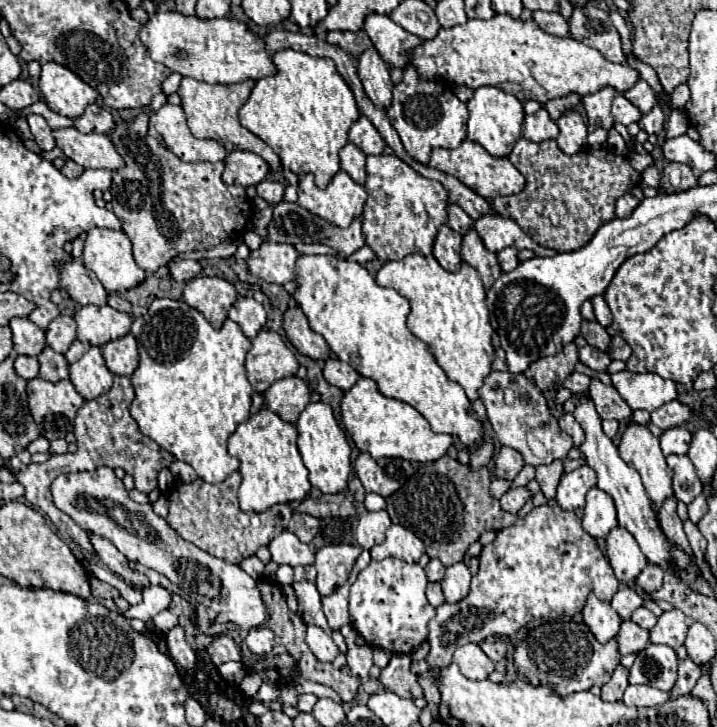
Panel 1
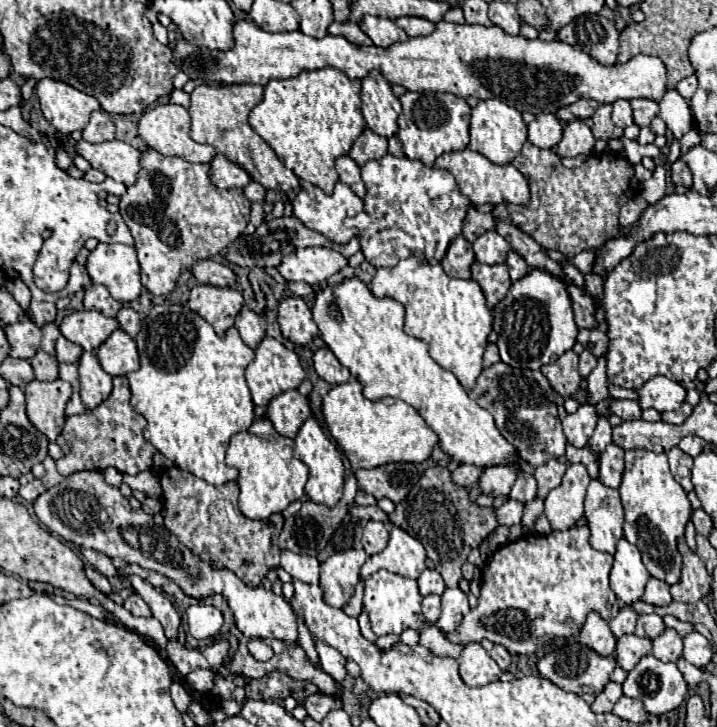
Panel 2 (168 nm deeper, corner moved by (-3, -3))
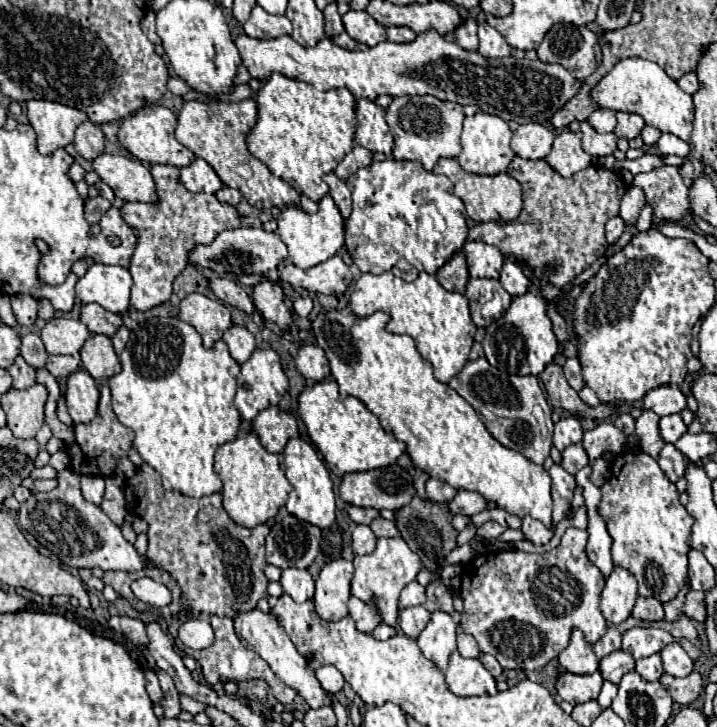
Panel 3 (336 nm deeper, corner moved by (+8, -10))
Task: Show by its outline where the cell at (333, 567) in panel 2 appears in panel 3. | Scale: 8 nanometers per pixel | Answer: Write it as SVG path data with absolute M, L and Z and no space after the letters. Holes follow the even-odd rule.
M338 558L326 564L316 578L314 606L316 614L324 620L340 620L348 614L348 598L350 598L350 580L354 568L352 562Z

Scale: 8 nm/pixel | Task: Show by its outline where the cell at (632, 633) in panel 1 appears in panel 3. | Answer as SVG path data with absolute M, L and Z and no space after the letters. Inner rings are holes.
M624 650L610 652L600 660L600 674L604 676L604 680L610 680L612 684L618 684L620 678L632 670L634 670L634 658L630 652Z

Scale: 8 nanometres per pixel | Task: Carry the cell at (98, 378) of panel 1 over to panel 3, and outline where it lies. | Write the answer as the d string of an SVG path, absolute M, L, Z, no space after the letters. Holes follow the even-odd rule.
M80 370L68 376L66 406L74 424L90 422L96 416L98 396L100 396L98 384L86 370Z

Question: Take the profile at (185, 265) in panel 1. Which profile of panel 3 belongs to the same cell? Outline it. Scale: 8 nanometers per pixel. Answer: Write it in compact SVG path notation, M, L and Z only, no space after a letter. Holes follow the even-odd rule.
M214 278L214 280L208 280L208 286L214 292L214 296L220 298L224 304L236 306L248 314L256 310L252 304L252 298L246 294L246 290L238 282L228 280L228 278Z

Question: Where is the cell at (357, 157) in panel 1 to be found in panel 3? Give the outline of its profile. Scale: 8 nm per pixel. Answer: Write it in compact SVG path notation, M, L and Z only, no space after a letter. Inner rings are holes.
M334 172L324 174L322 180L330 186L330 196L334 198L334 202L336 202L336 206L340 208L342 216L348 218L348 216L350 216L350 210L352 210L352 200L350 200L350 190L346 188L346 182L340 180Z

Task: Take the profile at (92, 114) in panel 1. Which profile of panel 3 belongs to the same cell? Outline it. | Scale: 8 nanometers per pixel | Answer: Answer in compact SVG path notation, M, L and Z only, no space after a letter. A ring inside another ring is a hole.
M90 120L82 122L76 128L76 136L74 136L74 148L78 154L82 154L86 160L96 158L98 154L104 152L104 134L100 130L100 126L92 124Z

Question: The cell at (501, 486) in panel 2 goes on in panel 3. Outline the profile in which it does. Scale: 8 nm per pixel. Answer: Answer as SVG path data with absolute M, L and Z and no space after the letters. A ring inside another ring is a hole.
M458 490L458 494L454 496L454 500L448 504L448 510L450 510L452 514L464 512L464 514L472 516L472 514L482 512L486 506L488 506L488 500L486 500L484 496L480 496L478 492Z

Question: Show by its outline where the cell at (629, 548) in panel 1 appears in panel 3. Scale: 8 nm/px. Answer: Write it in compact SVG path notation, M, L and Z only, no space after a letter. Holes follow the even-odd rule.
M614 566L612 574L606 578L606 586L600 598L600 610L604 618L612 624L624 622L630 616L636 598L638 590L632 572L622 566Z

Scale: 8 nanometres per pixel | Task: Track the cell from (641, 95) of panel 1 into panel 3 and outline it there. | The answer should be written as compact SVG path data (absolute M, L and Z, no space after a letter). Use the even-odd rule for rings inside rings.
M616 112L618 118L618 126L614 130L614 134L618 138L626 138L632 140L636 136L640 136L642 128L644 128L644 120L638 114L628 114L628 112Z

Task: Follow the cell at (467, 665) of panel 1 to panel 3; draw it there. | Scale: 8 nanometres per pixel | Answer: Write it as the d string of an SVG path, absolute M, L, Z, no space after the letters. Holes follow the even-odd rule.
M452 652L446 668L446 686L456 696L484 696L496 694L496 682L492 674L476 658L464 658L460 652Z

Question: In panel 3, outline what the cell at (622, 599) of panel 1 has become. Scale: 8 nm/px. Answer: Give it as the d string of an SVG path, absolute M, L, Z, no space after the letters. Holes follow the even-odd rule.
M610 624L608 630L606 630L606 634L592 648L594 648L594 652L596 652L598 658L604 658L608 652L618 650L620 644L622 644L622 634L620 634L620 630L614 624Z

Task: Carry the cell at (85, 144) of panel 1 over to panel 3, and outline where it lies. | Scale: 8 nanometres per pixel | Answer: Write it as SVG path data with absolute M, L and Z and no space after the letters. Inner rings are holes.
M100 154L92 160L92 170L108 184L114 194L126 202L156 200L154 180L150 170L136 158Z

